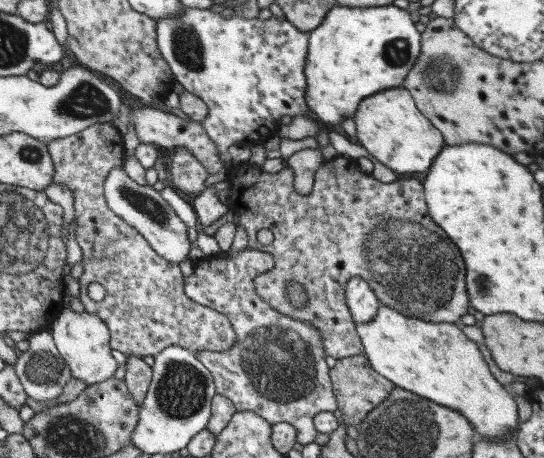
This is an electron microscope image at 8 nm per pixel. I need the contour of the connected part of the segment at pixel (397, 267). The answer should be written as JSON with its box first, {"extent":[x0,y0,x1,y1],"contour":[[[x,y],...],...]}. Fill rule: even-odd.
{"extent":[225,155,469,359],"contour":[[[341,155],[335,156],[331,160],[326,160],[317,169],[314,178],[314,185],[310,194],[301,194],[296,192],[294,187],[294,170],[285,166],[280,172],[267,173],[263,171],[262,167],[250,164],[246,162],[243,165],[233,163],[231,171],[225,180],[229,180],[231,185],[228,189],[229,200],[227,206],[229,210],[233,210],[239,214],[239,224],[246,228],[248,234],[248,247],[269,253],[274,258],[275,267],[273,270],[273,292],[257,292],[257,296],[264,302],[267,302],[271,308],[275,308],[275,312],[281,312],[293,320],[301,320],[313,324],[315,330],[319,333],[321,338],[321,344],[324,345],[324,351],[326,356],[333,356],[335,359],[341,359],[348,356],[355,356],[361,352],[360,337],[356,333],[356,325],[352,319],[351,311],[344,304],[344,290],[347,287],[348,281],[352,278],[362,278],[372,286],[373,293],[376,294],[380,306],[387,306],[393,310],[401,312],[402,315],[411,317],[417,317],[432,323],[455,323],[460,324],[460,318],[464,314],[469,312],[469,294],[467,294],[467,288],[465,288],[465,264],[463,264],[463,258],[457,250],[457,246],[449,240],[449,236],[435,224],[435,221],[429,216],[426,200],[424,199],[424,188],[420,180],[418,179],[396,179],[393,182],[383,183],[375,179],[369,173],[363,173],[360,171],[360,167],[357,160],[342,157]],[[261,228],[267,228],[273,233],[273,242],[271,245],[263,245],[257,241],[257,232]],[[293,281],[293,283],[299,283],[307,295],[307,304],[305,308],[293,308],[289,298],[287,298],[287,283]]]}

